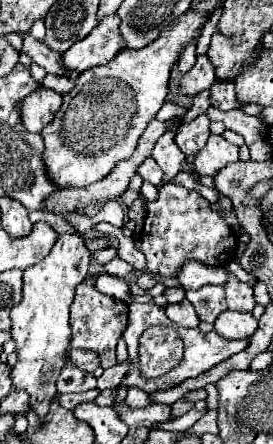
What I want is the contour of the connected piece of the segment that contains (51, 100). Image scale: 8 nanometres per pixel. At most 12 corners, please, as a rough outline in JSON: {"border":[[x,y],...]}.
{"border":[[38,88],[22,100],[20,120],[40,132],[62,106],[62,96]]}

